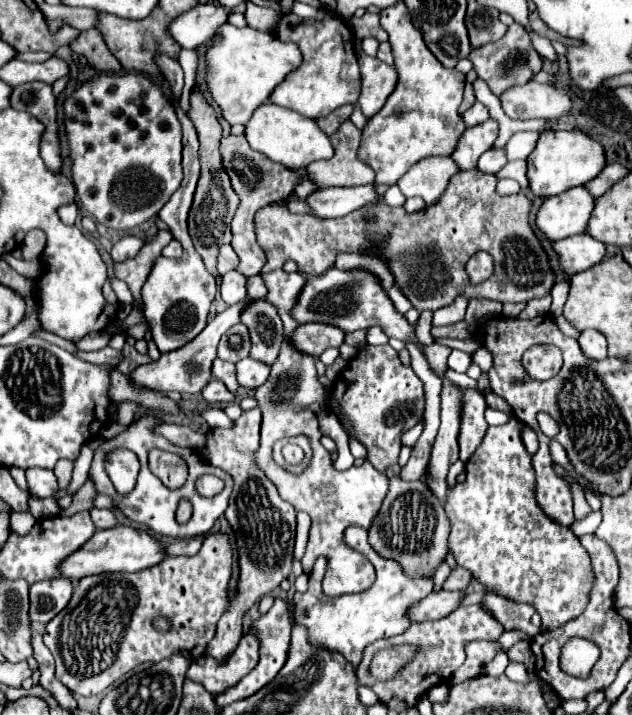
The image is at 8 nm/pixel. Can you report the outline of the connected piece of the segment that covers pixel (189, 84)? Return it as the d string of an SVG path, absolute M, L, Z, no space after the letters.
M182 49L178 61L184 71L185 82L179 104L182 110L187 113L190 109L190 92L195 84L196 68L198 64L197 50Z

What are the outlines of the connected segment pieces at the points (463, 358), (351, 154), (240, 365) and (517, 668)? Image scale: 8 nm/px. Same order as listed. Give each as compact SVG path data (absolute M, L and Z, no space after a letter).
M452 350L450 358L448 358L448 366L450 366L452 370L456 370L456 372L466 372L468 366L470 366L470 362L472 362L470 354L460 352L460 350Z
M346 120L338 132L330 136L334 156L330 160L316 160L308 164L306 176L318 186L366 186L374 184L374 172L356 158L360 146L360 130Z
M244 358L244 360L236 362L236 378L238 378L240 388L254 390L260 384L264 384L268 374L270 374L270 368L266 364L252 360L252 358Z
M510 662L508 664L508 678L514 682L528 682L528 674L526 674L526 666L518 664L518 662Z

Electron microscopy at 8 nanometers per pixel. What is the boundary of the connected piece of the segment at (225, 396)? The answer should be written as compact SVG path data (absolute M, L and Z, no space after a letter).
M212 380L210 384L206 384L206 388L202 390L202 398L208 404L230 404L234 400L234 394L220 382L220 380Z

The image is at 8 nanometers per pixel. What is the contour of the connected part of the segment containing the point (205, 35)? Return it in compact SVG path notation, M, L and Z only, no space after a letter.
M196 4L168 24L168 34L182 48L196 48L212 38L214 30L226 22L226 16L228 12L220 4Z

